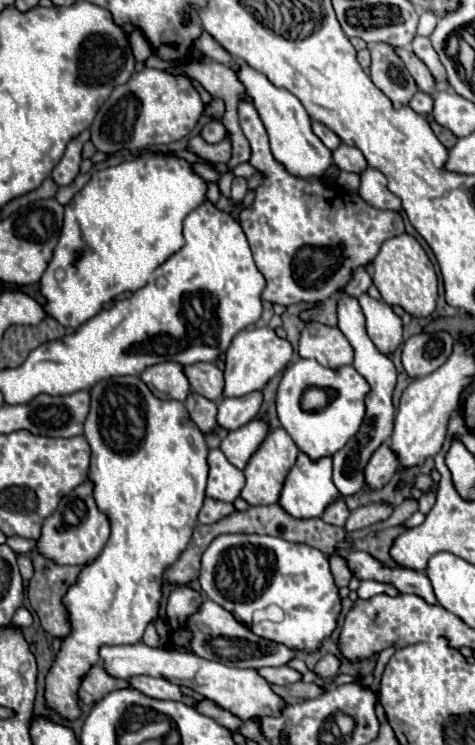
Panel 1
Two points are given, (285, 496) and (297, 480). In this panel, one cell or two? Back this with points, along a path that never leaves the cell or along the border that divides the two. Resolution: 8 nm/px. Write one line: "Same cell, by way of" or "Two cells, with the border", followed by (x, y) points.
Same cell, by way of (296, 489)

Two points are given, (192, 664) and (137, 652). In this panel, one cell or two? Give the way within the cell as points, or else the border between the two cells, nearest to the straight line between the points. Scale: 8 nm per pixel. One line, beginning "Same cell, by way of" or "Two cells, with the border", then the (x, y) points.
Same cell, by way of (165, 658)

